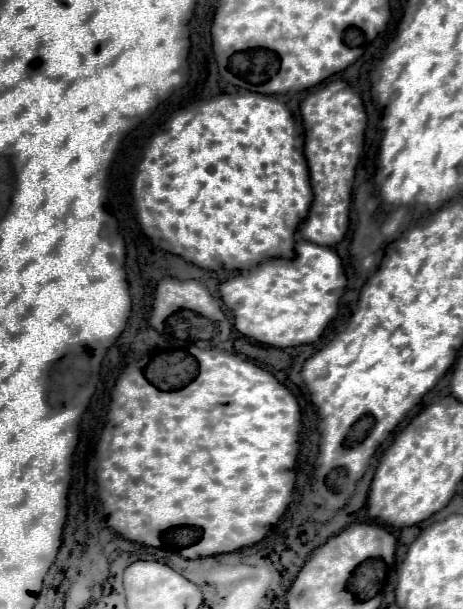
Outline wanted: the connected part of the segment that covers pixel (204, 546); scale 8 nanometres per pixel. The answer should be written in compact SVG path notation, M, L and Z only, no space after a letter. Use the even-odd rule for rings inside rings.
M191 347L191 355L199 363L199 375L187 387L183 387L181 391L173 391L173 393L161 393L161 391L157 391L155 387L151 387L145 381L143 371L150 361L149 358L145 359L144 357L141 360L132 361L128 364L117 379L113 391L111 391L111 395L113 395L111 405L109 405L111 409L107 413L107 423L96 450L98 463L96 475L97 485L99 485L99 489L97 489L99 491L99 499L105 503L107 525L113 531L117 531L119 535L123 535L125 539L129 539L133 543L161 547L161 549L179 553L179 555L183 555L187 559L197 559L197 557L207 557L207 555L217 555L217 553L227 553L227 551L237 551L241 547L255 545L257 541L261 541L269 533L269 529L273 525L277 525L277 521L285 513L285 509L289 505L289 499L291 499L291 493L293 493L293 483L295 483L295 471L293 471L293 467L295 467L295 459L297 459L297 451L299 451L301 413L299 413L297 399L291 395L291 391L285 385L281 385L267 369L263 369L263 367L251 363L251 361L245 361L243 357L239 357L235 353L227 353L227 351L219 351L219 349L197 349L197 347ZM125 379L129 379L129 383L133 387L127 387L125 385ZM135 397L155 399L157 403L145 403L145 401L135 403Z

